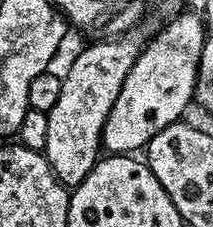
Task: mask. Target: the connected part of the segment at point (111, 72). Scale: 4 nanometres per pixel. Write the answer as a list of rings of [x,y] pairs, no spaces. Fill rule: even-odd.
[[[123,33],[104,43],[95,43],[72,61],[67,72],[62,72],[61,97],[57,97],[57,105],[47,112],[49,133],[42,153],[49,161],[51,172],[68,189],[85,181],[101,158],[103,126],[117,101],[117,93],[121,93],[121,85],[125,85],[125,77],[129,77],[129,69],[133,69],[145,46],[144,40],[137,36]]]

